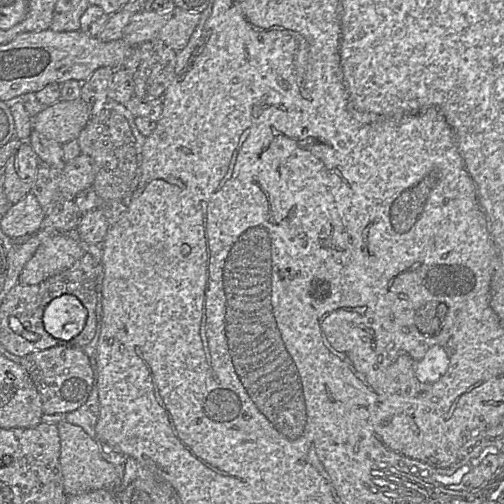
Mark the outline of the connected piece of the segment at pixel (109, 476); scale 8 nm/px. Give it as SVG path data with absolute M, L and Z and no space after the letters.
M67 421L57 423L60 438L60 465L63 475L63 488L66 496L89 491L106 489L117 493L117 471L103 459L100 443L91 438L80 426Z

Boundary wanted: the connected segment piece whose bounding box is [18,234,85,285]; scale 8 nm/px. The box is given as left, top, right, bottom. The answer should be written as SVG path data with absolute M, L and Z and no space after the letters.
M54 234L45 239L23 267L18 283L36 285L47 278L69 269L85 251L79 237Z

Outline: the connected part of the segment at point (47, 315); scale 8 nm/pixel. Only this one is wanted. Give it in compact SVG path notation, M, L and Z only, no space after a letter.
M71 294L53 299L42 315L43 326L48 333L65 341L76 337L83 330L86 319L87 309Z

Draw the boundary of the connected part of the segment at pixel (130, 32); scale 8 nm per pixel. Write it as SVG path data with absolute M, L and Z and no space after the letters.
M174 7L166 14L152 9L137 12L123 31L122 39L130 46L159 40L178 52L188 43L200 21L200 13Z

